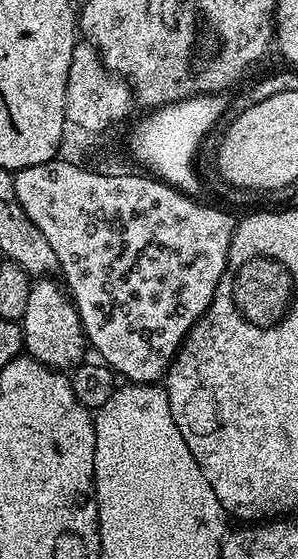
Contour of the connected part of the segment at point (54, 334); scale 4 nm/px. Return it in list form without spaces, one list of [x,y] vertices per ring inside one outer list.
[[[55,279],[32,280],[28,307],[21,320],[23,348],[26,356],[36,357],[42,365],[67,371],[88,356],[86,353],[89,353],[89,346],[75,302],[69,299],[64,286],[58,280],[51,280]]]

